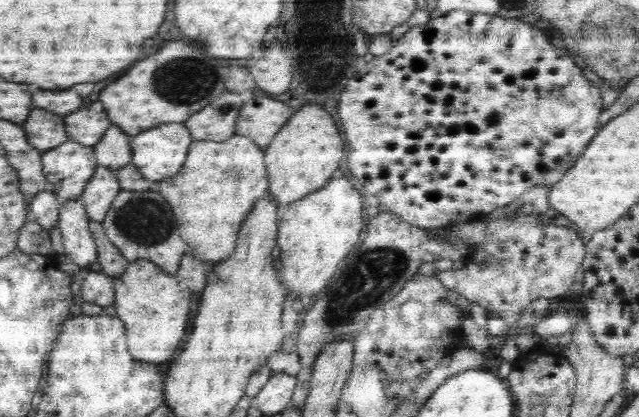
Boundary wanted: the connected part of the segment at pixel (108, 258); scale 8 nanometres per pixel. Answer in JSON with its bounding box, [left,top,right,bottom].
[88,221,130,278]

